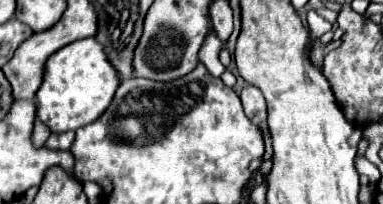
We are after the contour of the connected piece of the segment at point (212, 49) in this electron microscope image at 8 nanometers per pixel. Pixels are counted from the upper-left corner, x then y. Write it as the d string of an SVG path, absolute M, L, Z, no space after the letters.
M215 30L207 32L207 38L205 38L200 48L198 57L209 73L215 77L220 77L226 70L226 67L219 60L219 53L222 48L223 43L215 34Z

